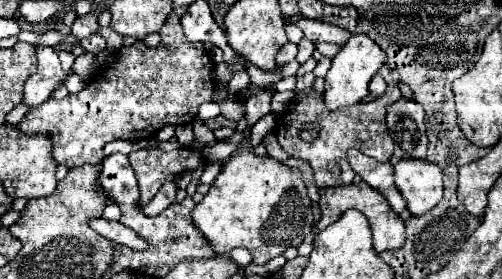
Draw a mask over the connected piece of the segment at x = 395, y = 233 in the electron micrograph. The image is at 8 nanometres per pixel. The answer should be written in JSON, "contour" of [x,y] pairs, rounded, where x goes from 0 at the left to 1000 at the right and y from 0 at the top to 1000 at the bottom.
{"contour":[[[725,649],[713,656],[713,663],[697,656],[697,663],[677,663],[677,670],[645,670],[645,677],[637,677],[637,720],[633,728],[637,728],[637,749],[641,749],[641,778],[629,799],[629,821],[653,814],[657,799],[665,799],[693,749],[713,749],[737,792],[737,814],[741,814],[741,835],[745,835],[745,892],[749,892],[749,907],[761,907],[769,892],[793,892],[797,878],[805,878],[805,857],[809,857],[805,792],[797,785],[793,763],[781,756],[773,720]]]}

